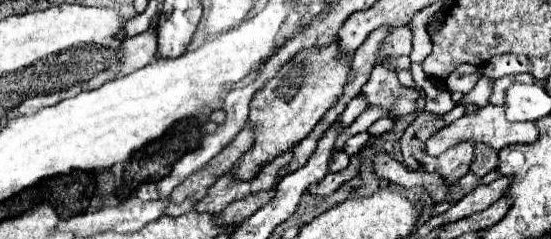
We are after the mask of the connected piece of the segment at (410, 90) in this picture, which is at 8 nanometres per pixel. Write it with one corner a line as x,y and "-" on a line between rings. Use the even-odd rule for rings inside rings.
376,65
370,73
370,79
364,83
362,95
366,97
366,105
368,107
380,107
384,111
392,111
394,103
398,99
410,99
416,101
418,99
418,91
414,87
406,87
398,81
398,77
384,69
382,65

